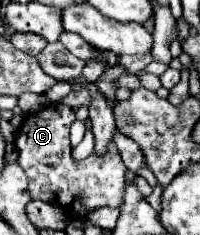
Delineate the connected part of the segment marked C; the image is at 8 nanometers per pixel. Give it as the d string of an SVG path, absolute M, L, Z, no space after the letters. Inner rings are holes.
M50 104L34 116L26 116L24 124L16 132L18 164L28 176L28 190L34 200L56 202L72 212L72 216L86 216L102 206L118 208L124 198L124 174L126 166L116 146L106 152L108 156L90 154L82 162L72 160L69 132L74 122L74 110L64 104ZM98 178L98 180L92 180Z

